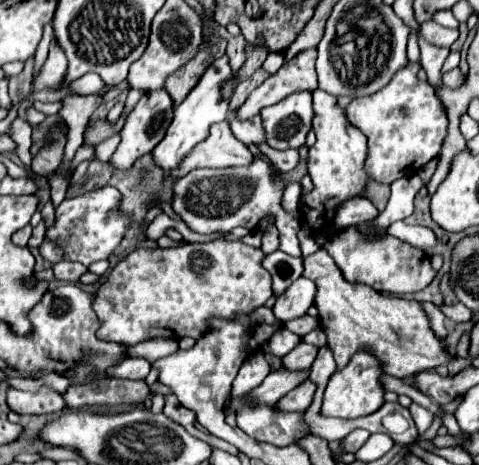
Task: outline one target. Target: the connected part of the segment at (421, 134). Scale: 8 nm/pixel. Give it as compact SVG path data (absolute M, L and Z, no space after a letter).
M408 61L408 65L396 71L392 81L376 91L376 95L354 99L346 107L348 121L368 137L366 173L378 183L390 185L396 179L418 173L424 163L440 153L442 141L446 137L448 119L434 95L432 85L418 79L420 69L420 61Z

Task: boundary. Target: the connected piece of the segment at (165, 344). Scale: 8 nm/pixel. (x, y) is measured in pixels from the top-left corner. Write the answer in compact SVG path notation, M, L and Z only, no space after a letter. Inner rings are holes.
M150 339L150 341L130 347L128 357L144 357L152 363L164 355L172 355L172 351L176 351L176 349L178 349L176 339Z

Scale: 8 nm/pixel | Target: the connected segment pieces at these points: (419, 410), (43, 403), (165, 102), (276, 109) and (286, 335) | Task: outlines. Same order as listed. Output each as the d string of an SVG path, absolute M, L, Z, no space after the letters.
M412 403L410 405L410 413L412 413L412 419L414 419L416 427L418 427L418 435L424 435L430 429L430 425L432 425L434 415L428 409L420 407L418 403Z
M10 389L8 391L8 405L18 415L46 415L46 413L58 413L66 409L64 399L48 389L42 389L38 393L24 393Z
M154 91L150 95L142 95L142 99L136 103L136 107L132 109L132 113L128 115L128 121L122 129L122 141L120 145L116 147L114 155L110 157L108 165L114 169L114 171L128 171L142 155L150 153L166 135L166 129L172 121L172 113L174 113L174 107L172 107L172 99L166 95L166 91Z
M296 91L288 99L260 111L268 145L274 149L302 147L312 129L312 93Z
M282 327L278 333L272 335L272 339L270 339L262 349L264 349L264 353L272 353L272 355L276 355L276 357L284 357L284 355L290 353L298 343L300 343L298 335L294 335L294 333L290 333L288 329Z

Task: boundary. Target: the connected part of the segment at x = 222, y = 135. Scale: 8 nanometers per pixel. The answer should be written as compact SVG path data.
M222 121L210 127L208 139L202 141L198 147L194 147L192 153L182 161L182 165L172 175L182 177L192 169L202 169L202 167L214 167L214 169L248 167L252 159L254 155L250 153L250 149L232 135L228 121Z

